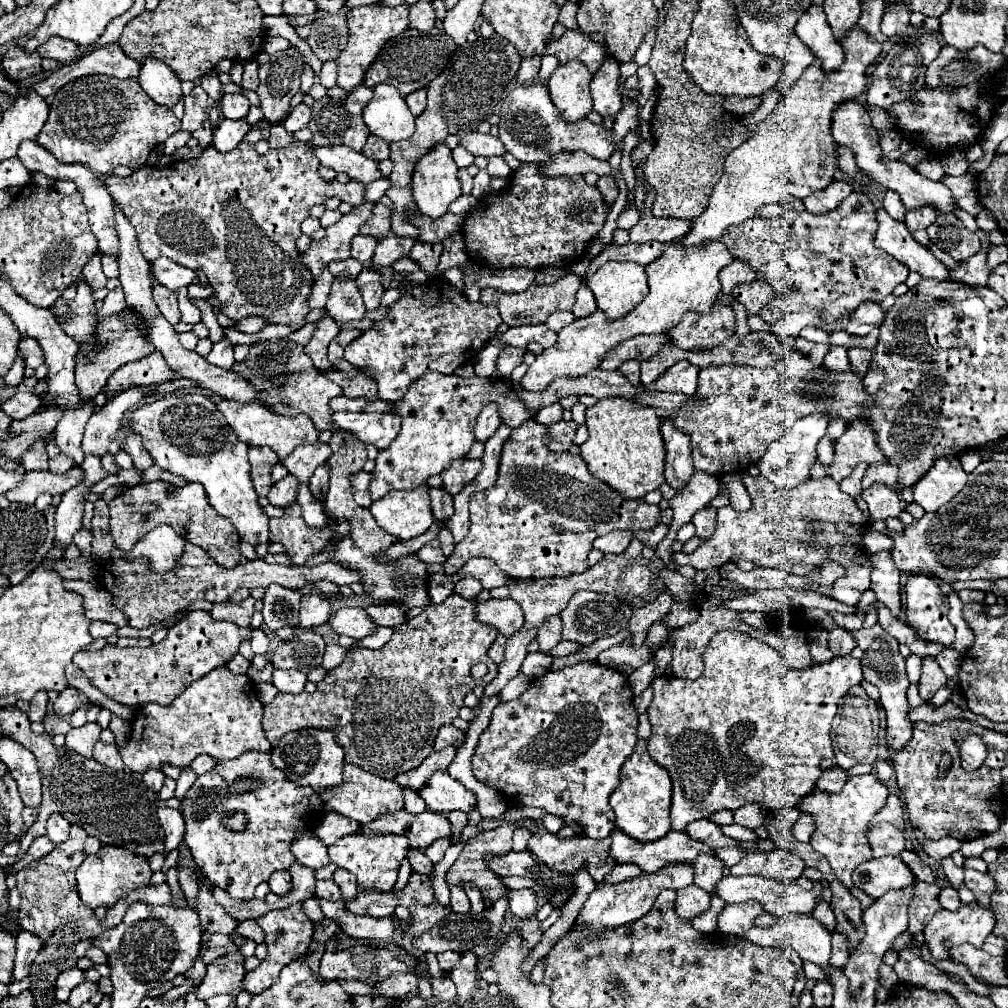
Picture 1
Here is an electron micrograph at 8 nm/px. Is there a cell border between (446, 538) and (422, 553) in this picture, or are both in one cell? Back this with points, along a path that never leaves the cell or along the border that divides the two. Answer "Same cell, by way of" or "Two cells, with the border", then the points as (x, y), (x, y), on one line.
Two cells, with the border (438, 538), (441, 550), (444, 552), (444, 555), (446, 557)

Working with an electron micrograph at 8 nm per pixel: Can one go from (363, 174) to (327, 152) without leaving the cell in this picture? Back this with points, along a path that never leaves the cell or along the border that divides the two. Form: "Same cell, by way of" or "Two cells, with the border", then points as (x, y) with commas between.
Same cell, by way of (345, 160)

